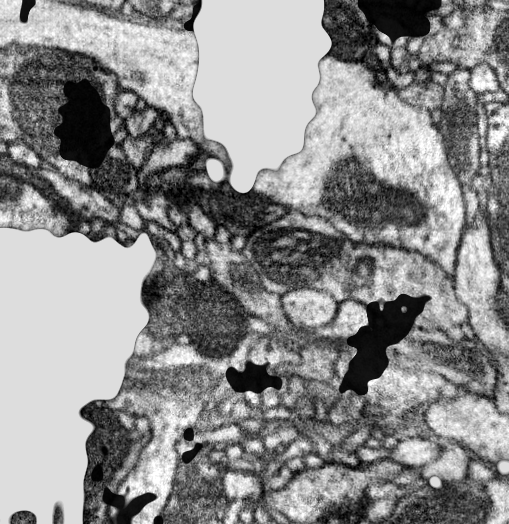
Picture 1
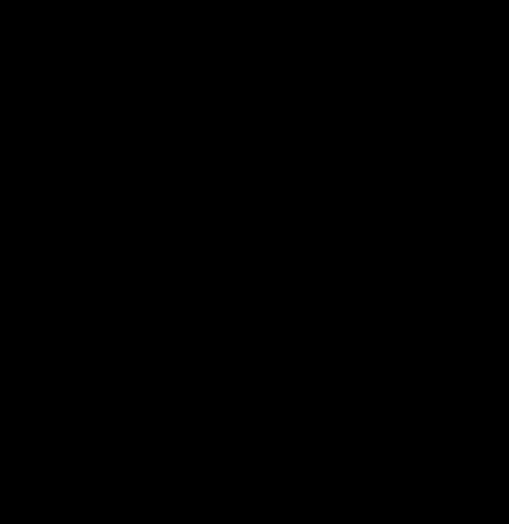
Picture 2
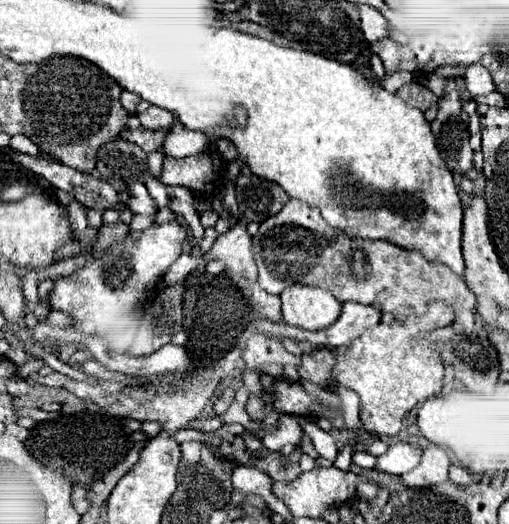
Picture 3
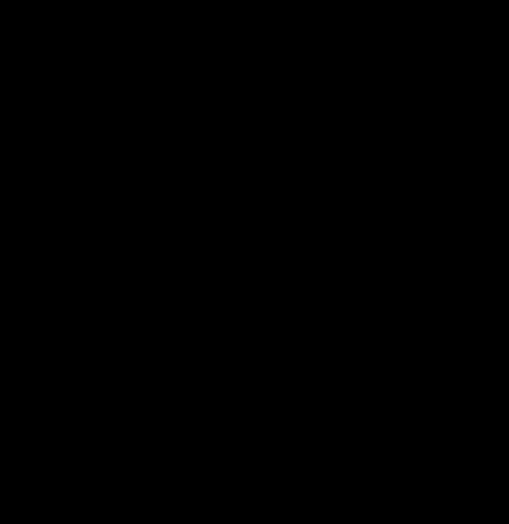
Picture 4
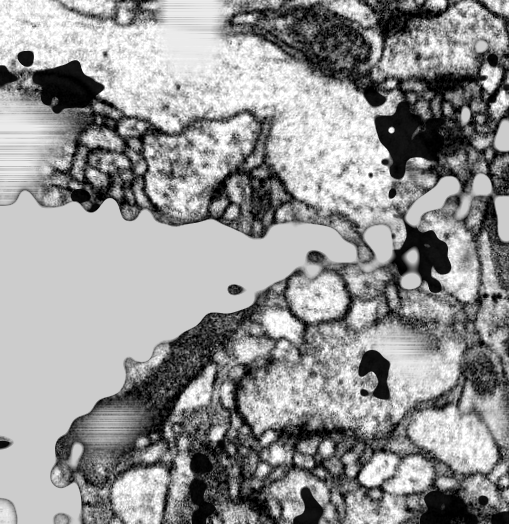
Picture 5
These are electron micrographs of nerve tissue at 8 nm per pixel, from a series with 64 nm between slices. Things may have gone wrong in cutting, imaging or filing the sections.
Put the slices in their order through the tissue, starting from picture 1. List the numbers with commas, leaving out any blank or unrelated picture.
1, 3, 5

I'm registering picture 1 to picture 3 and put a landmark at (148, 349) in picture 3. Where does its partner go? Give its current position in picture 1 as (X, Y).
(151, 347)

